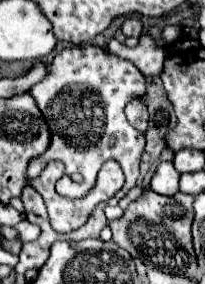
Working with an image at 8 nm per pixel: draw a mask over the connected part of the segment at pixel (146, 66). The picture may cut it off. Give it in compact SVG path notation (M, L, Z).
M145 28L143 36L139 38L139 44L135 48L127 48L113 38L107 44L107 52L133 62L141 70L141 74L145 74L145 76L161 74L163 72L163 62L167 58L167 50L163 46L159 46L153 36L147 34L147 28Z

